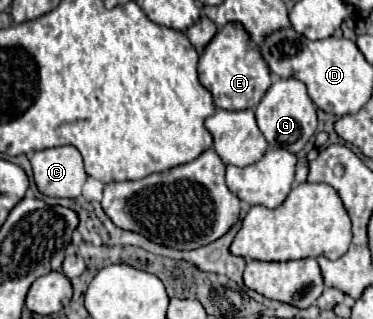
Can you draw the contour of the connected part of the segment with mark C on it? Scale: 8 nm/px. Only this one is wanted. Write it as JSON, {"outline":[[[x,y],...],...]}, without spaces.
{"outline":[[[51,147],[33,153],[33,177],[37,189],[47,197],[79,197],[87,179],[81,153],[71,147]]]}

